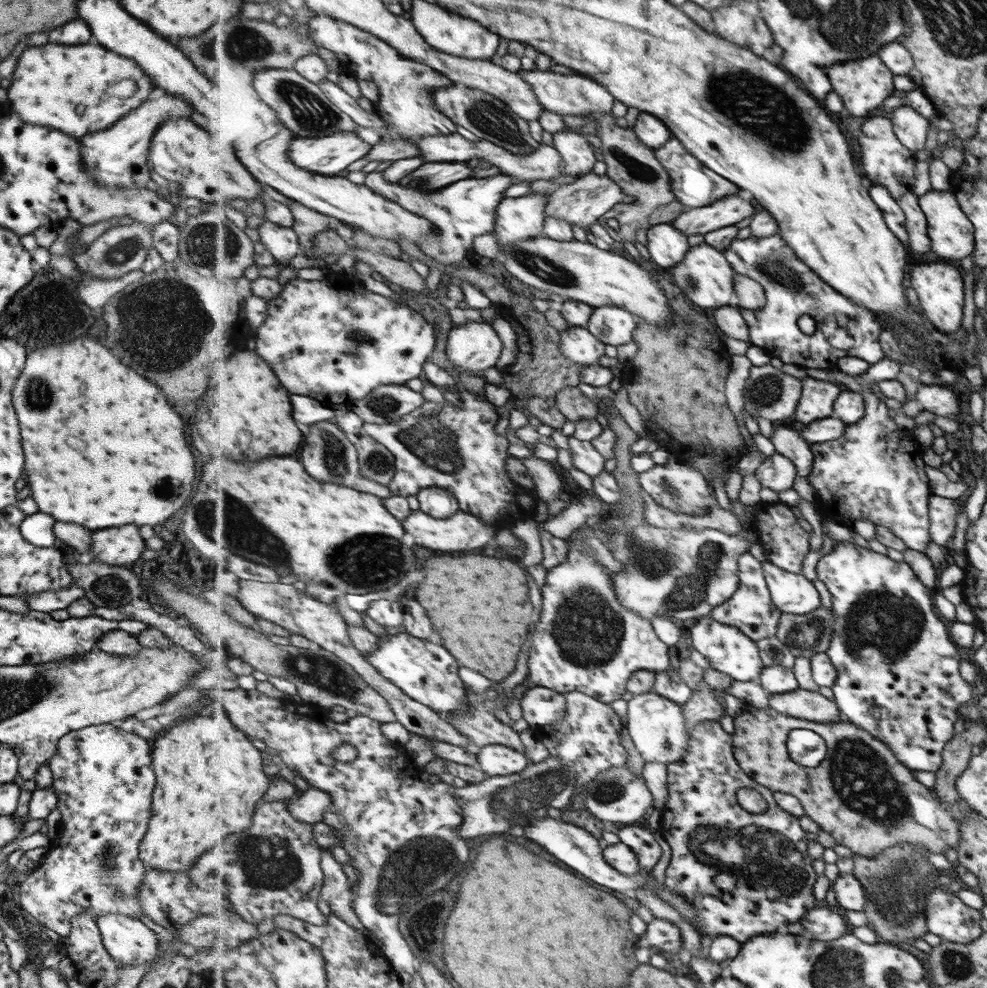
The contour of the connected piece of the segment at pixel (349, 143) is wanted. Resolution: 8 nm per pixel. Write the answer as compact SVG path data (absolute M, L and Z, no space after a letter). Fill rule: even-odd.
M340 131L324 138L295 138L290 157L309 172L331 177L370 154L371 148L373 145L363 142L354 132Z

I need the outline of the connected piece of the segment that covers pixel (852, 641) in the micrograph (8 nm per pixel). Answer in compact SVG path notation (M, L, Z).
M851 542L839 543L836 547L822 551L821 558L817 565L818 578L821 580L827 590L832 595L833 615L835 615L835 626L832 632L832 641L826 653L831 657L833 664L838 670L836 683L831 687L834 694L834 700L838 704L839 710L847 720L859 725L859 728L865 729L873 736L876 736L883 744L886 744L891 753L902 762L911 771L935 772L941 764L941 751L945 742L953 736L953 722L957 720L957 708L965 704L971 698L971 686L959 676L957 664L959 664L959 654L955 646L951 644L943 622L933 614L931 610L931 598L929 590L913 574L913 571L905 562L894 562L879 552L861 548Z

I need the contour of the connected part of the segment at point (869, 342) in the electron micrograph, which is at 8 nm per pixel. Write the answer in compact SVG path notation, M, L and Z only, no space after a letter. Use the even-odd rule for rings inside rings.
M779 234L771 238L735 240L727 250L727 260L731 260L737 272L761 283L765 289L766 305L762 309L749 310L741 306L739 309L749 325L752 344L769 352L771 357L787 364L828 371L837 367L841 356L859 357L871 365L884 357L879 345L879 332L882 330L876 312L857 304L823 281ZM805 314L815 320L812 335L804 334L799 328L799 318Z

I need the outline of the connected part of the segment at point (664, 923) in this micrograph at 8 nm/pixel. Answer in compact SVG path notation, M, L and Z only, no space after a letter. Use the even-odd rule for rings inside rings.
M649 918L648 931L641 936L639 945L651 952L679 953L684 947L681 927L670 920Z

